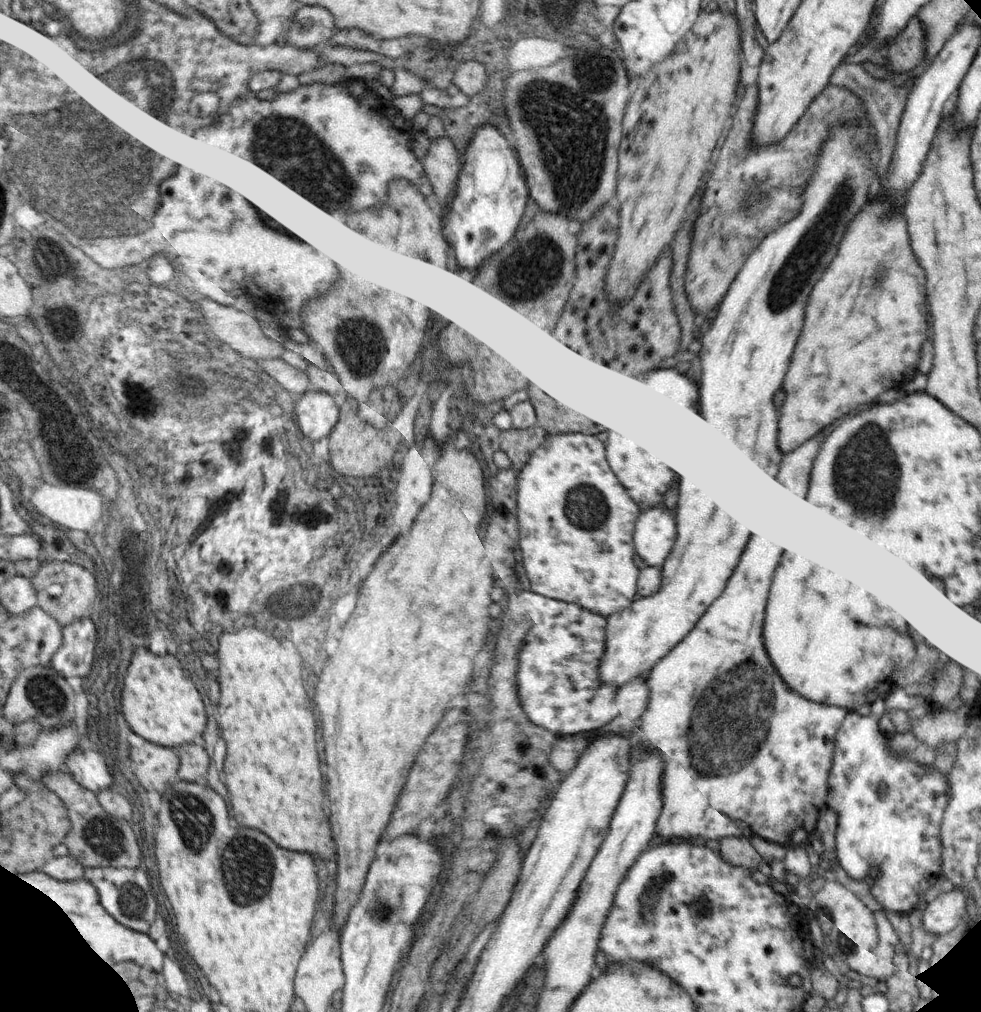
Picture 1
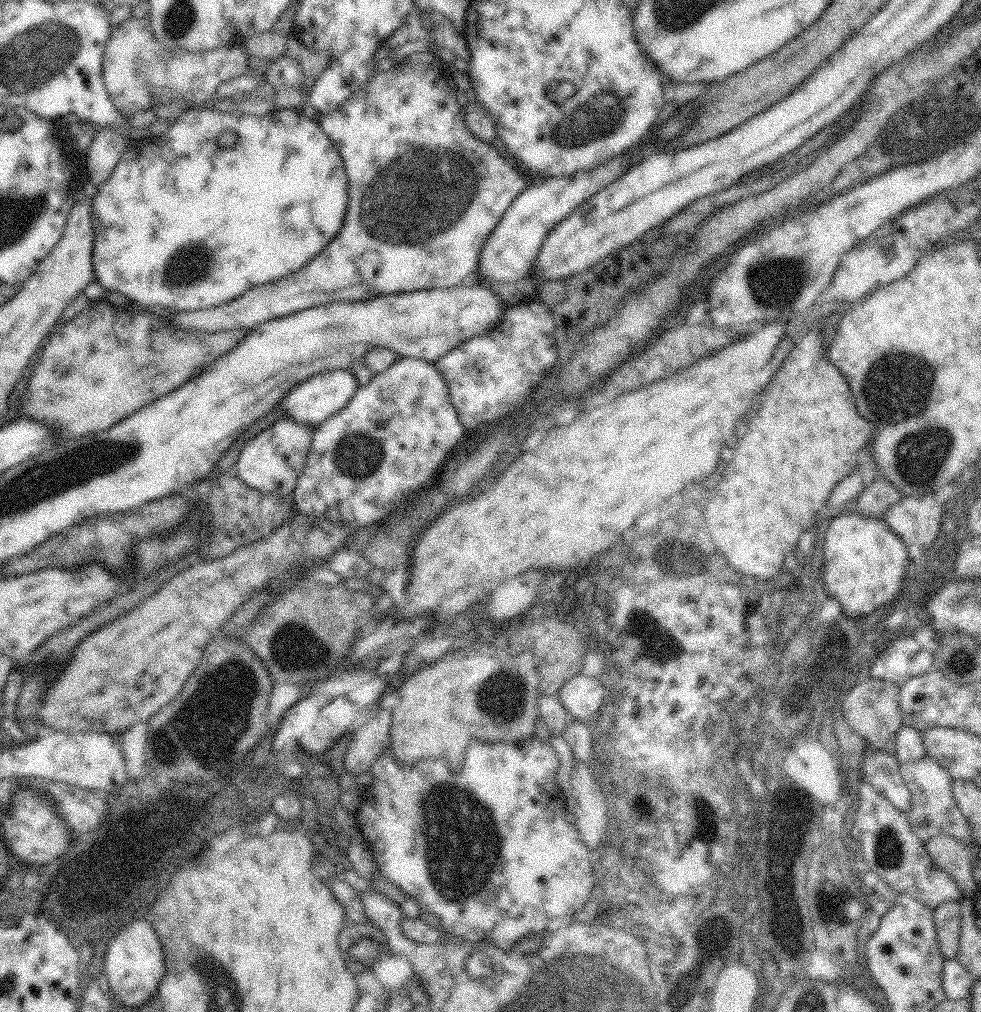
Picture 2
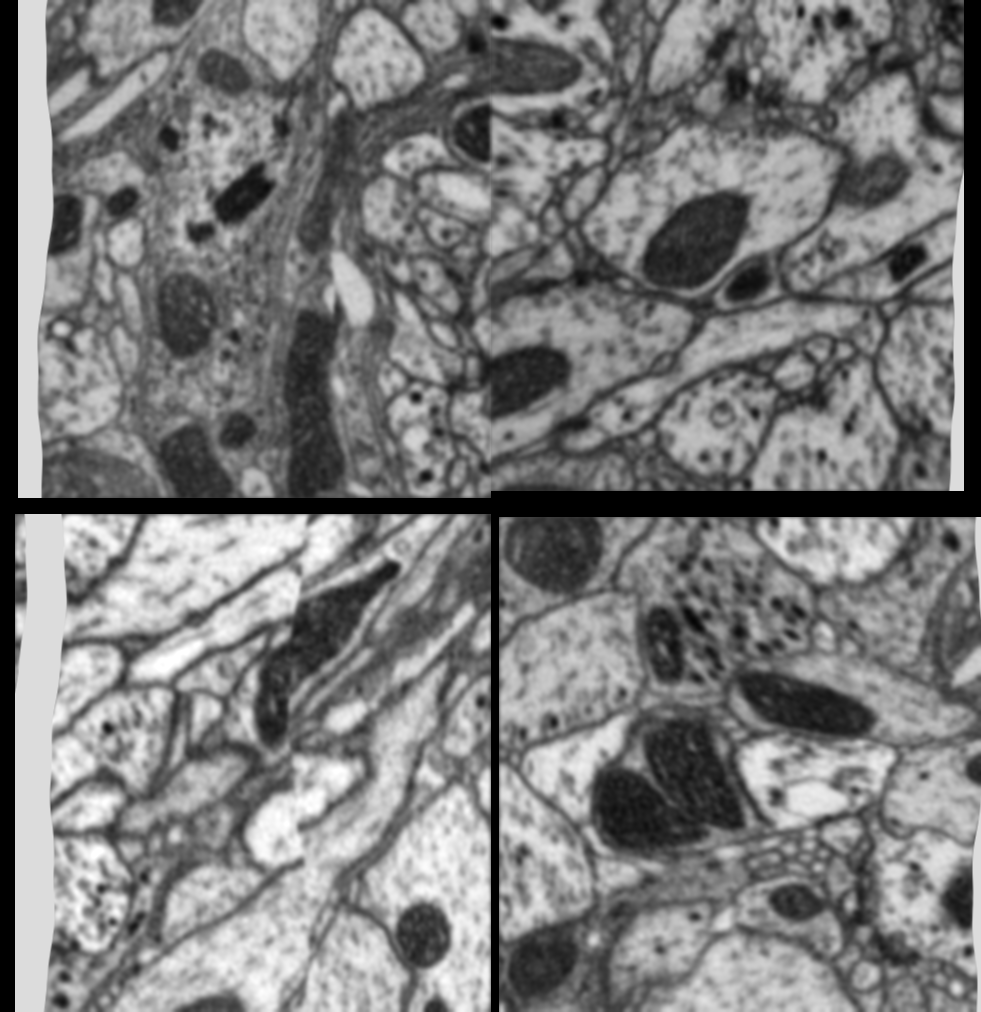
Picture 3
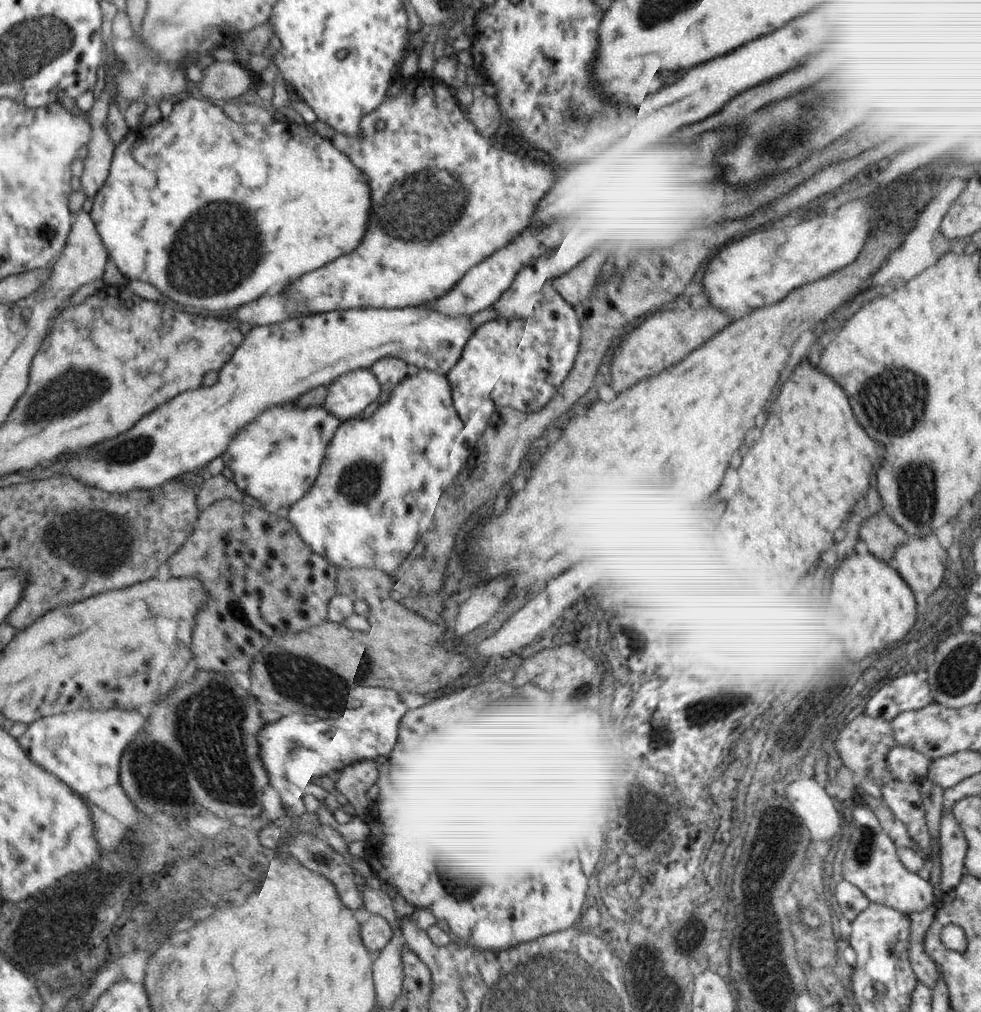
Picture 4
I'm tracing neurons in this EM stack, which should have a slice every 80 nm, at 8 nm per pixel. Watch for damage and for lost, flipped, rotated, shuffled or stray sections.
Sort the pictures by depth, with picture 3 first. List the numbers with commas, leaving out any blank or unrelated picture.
3, 4, 1, 2

